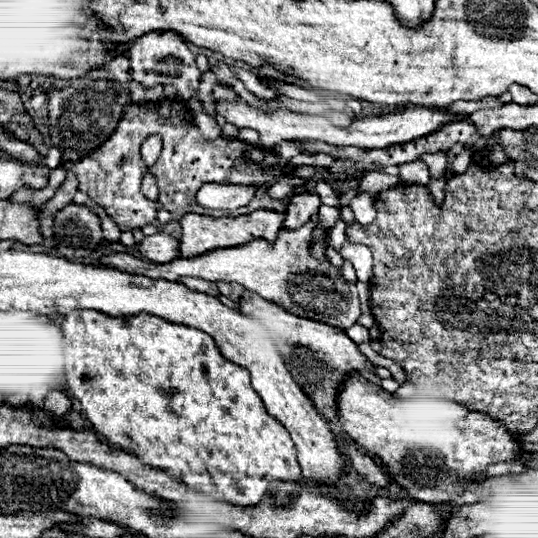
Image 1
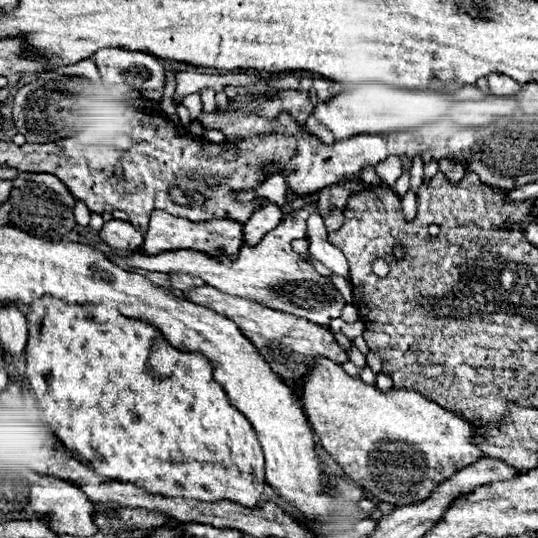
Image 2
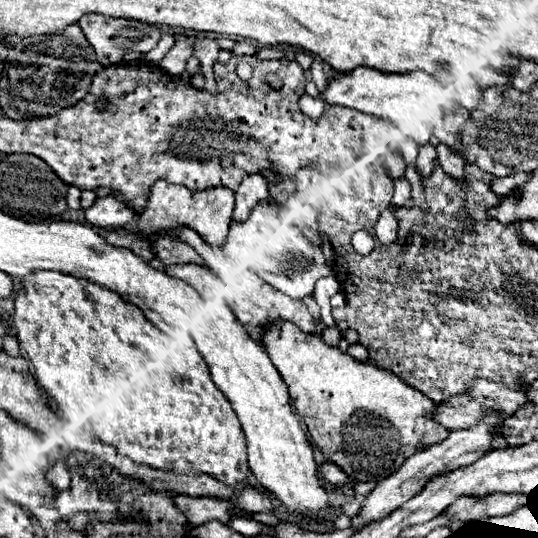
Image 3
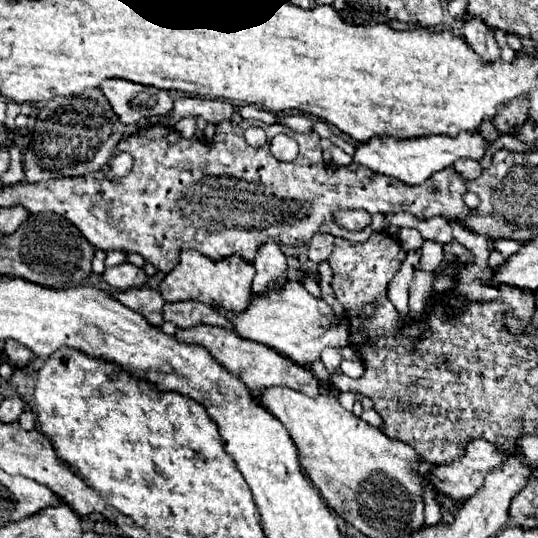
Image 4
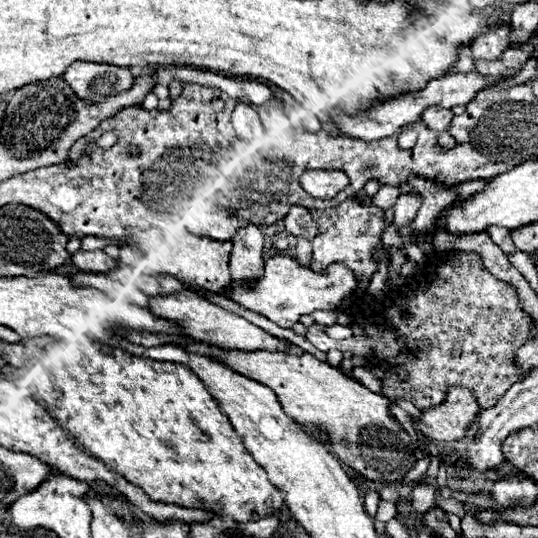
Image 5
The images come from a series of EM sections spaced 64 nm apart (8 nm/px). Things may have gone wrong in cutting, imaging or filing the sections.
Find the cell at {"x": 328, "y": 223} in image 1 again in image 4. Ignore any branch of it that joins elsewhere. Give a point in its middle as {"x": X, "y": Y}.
{"x": 285, "y": 318}

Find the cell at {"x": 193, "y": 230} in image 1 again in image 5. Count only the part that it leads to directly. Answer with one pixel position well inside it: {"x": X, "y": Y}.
{"x": 202, "y": 263}

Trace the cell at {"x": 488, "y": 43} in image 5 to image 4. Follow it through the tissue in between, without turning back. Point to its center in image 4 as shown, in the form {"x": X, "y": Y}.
{"x": 514, "y": 116}

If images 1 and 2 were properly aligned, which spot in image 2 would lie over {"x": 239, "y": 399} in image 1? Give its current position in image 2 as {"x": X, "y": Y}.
{"x": 198, "y": 389}

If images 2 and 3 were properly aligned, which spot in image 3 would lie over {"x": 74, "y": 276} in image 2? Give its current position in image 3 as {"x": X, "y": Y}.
{"x": 60, "y": 251}

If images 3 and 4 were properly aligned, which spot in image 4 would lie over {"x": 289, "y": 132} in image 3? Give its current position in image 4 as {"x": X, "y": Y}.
{"x": 305, "y": 193}

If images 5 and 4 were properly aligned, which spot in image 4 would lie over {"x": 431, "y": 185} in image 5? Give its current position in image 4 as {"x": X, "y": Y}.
{"x": 454, "y": 240}

